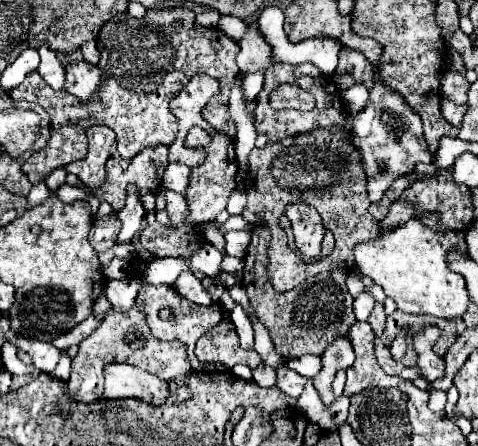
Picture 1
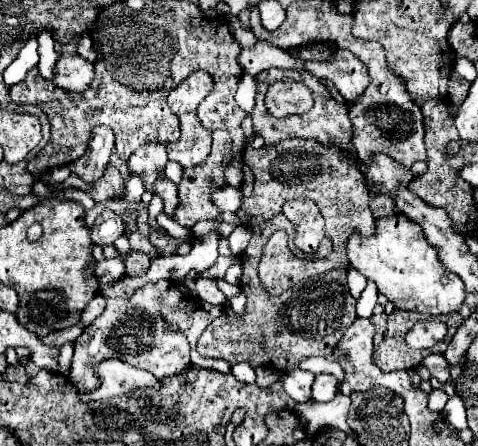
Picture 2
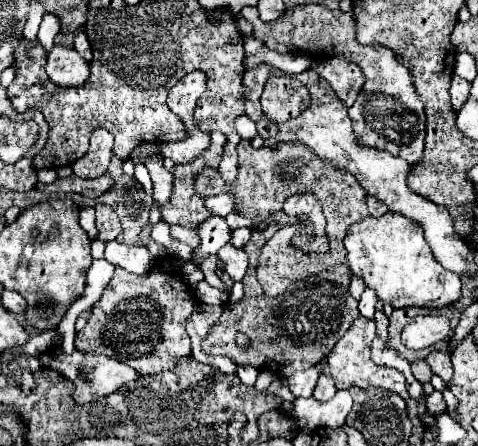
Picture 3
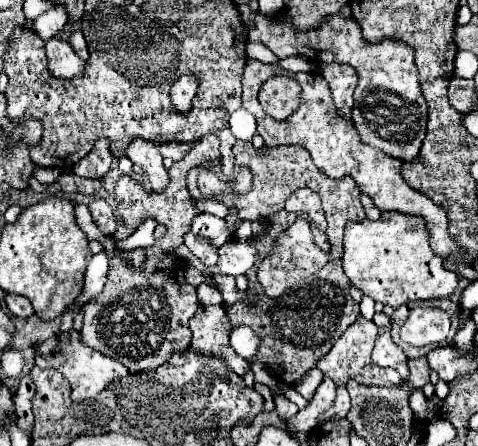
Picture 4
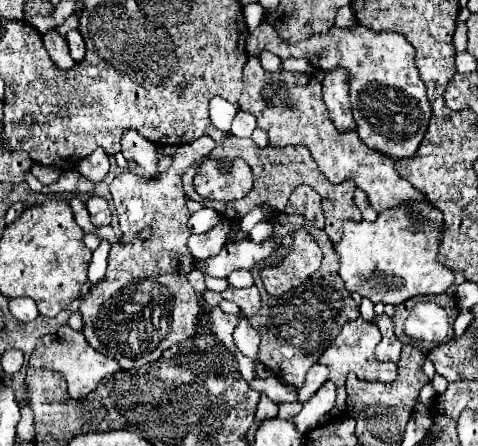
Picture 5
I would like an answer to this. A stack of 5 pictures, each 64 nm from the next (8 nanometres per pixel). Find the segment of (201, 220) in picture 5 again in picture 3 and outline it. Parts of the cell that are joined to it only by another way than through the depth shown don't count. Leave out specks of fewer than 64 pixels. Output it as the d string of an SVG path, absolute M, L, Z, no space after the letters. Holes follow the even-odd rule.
M212 216L200 224L198 236L202 236L198 248L192 252L194 264L202 264L208 256L214 256L228 240L230 240L230 228L224 218Z

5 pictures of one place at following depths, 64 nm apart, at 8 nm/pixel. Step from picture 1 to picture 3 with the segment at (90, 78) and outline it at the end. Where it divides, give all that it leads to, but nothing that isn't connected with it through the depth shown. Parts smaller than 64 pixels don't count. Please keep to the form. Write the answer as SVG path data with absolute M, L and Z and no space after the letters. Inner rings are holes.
M54 46L48 54L46 72L56 86L78 88L88 80L90 64L74 48Z

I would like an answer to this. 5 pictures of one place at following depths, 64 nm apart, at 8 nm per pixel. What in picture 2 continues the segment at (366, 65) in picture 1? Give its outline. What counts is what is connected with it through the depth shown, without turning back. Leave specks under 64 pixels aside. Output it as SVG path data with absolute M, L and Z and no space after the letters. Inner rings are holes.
M336 50L330 62L306 62L306 70L318 78L334 82L350 104L356 102L356 90L359 97L359 78L364 78L364 84L370 80L366 64L360 58L352 58L352 52L348 50Z

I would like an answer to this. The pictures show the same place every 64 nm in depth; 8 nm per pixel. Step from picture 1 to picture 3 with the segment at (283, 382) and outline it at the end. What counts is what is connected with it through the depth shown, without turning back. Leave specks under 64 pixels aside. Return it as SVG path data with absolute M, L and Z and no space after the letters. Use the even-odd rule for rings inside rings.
M308 368L304 372L294 372L290 378L288 378L288 388L290 392L298 398L310 398L312 392L314 392L314 386L318 382L318 370L316 368Z

